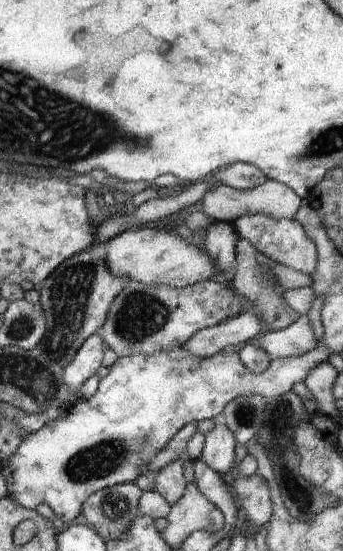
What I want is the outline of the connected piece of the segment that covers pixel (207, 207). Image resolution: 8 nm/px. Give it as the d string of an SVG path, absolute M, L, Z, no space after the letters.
M266 180L262 185L254 187L254 189L246 189L246 191L221 185L212 191L207 191L198 204L201 205L200 211L206 217L231 224L245 215L266 215L272 219L294 219L294 215L298 213L300 205L302 205L301 197L295 191L274 180Z

